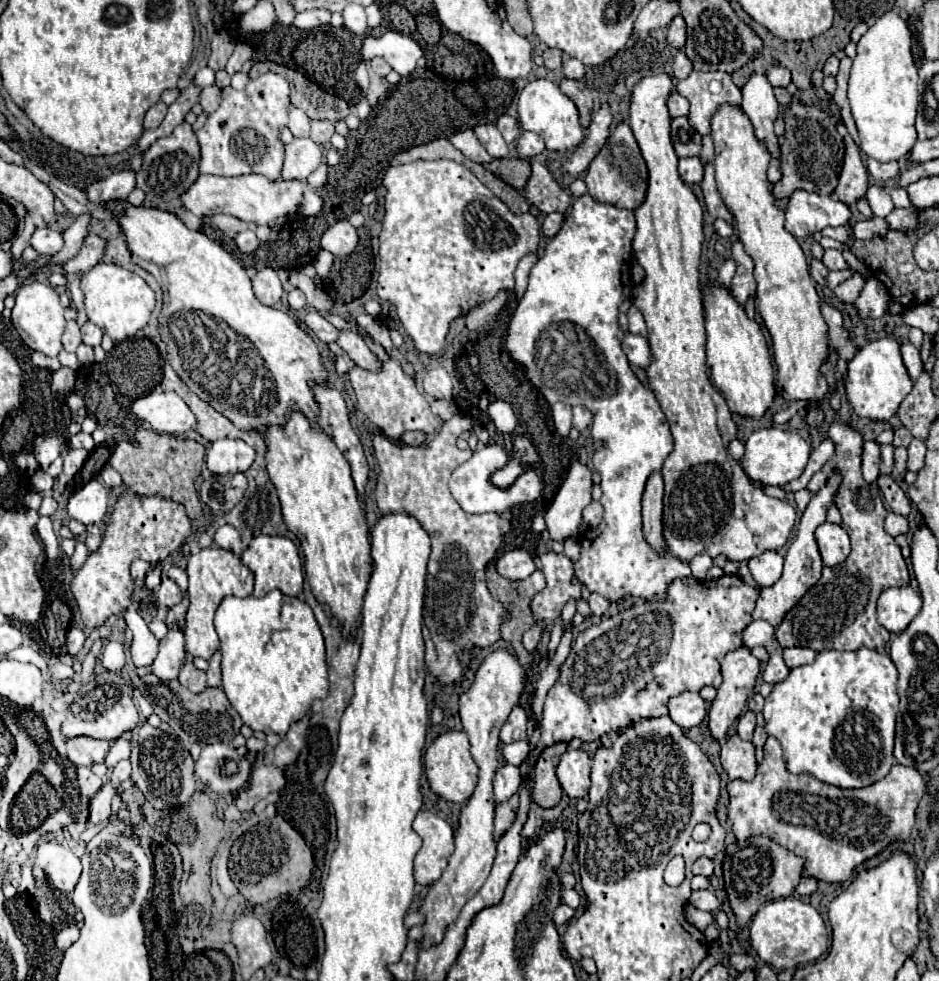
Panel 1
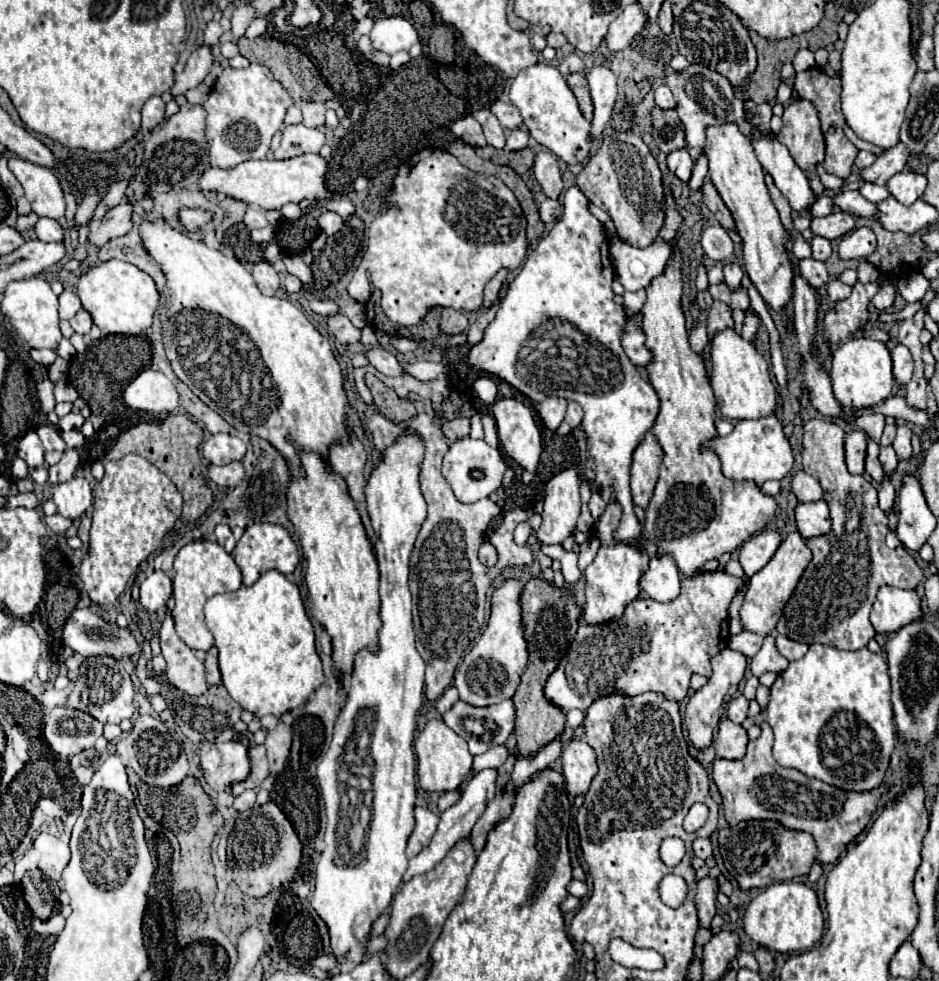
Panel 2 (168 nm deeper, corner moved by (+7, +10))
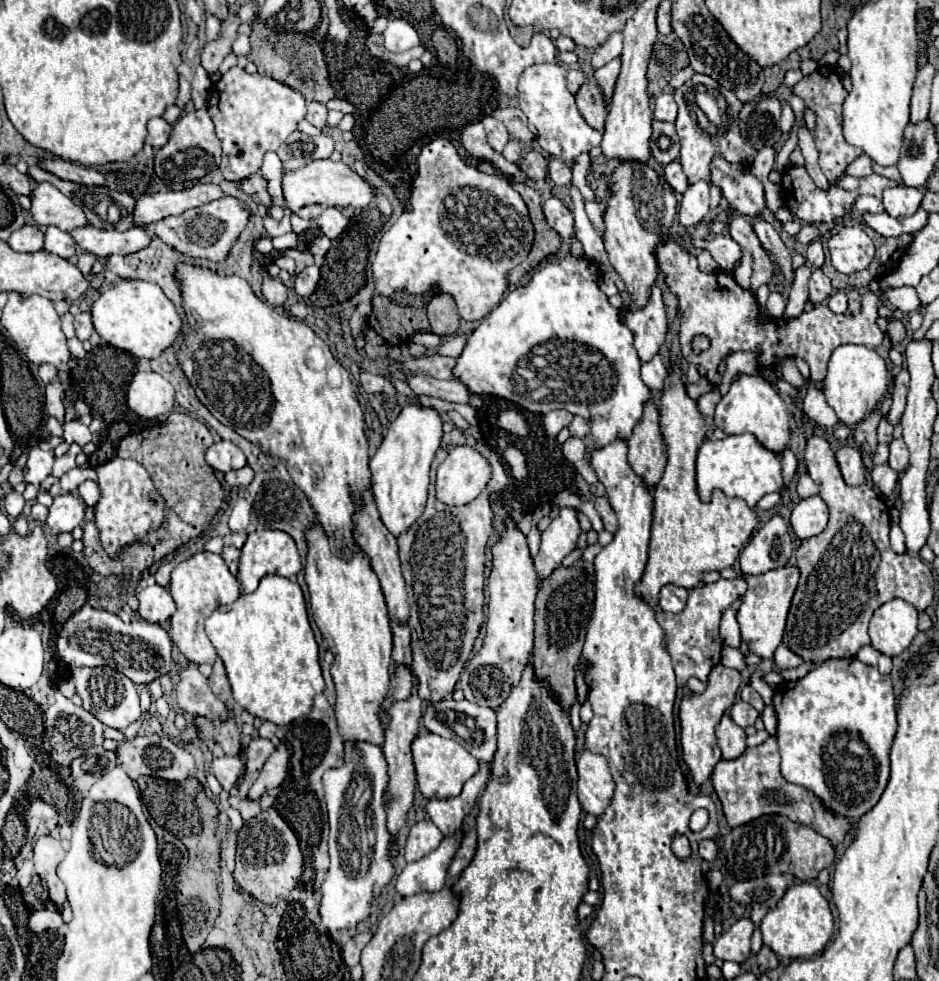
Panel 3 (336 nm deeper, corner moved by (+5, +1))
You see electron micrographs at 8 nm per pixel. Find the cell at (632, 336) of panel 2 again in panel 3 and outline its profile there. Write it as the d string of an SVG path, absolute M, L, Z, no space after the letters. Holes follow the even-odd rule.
M656 354L652 360L642 364L642 382L652 390L652 392L660 392L664 386L664 378L668 374L668 368L664 366L662 358Z

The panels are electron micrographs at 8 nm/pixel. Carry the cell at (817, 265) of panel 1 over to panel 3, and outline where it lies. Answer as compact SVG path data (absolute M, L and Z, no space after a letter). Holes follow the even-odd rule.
M814 268L812 278L808 282L808 290L810 290L810 302L812 304L822 304L832 294L830 278L820 268Z

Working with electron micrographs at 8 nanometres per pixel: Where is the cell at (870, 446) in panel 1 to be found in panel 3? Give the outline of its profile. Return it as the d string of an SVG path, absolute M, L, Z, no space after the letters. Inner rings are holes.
M854 446L840 448L836 452L836 460L838 460L838 466L840 466L840 472L842 472L844 480L850 486L858 486L858 484L864 482L866 470L864 470L862 456L860 456L860 450L858 448L854 448Z

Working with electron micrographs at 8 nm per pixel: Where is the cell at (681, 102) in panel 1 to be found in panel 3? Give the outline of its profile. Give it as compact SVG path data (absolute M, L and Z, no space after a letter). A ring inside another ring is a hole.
M660 94L656 100L654 100L654 118L656 120L664 120L664 122L674 122L676 120L676 114L678 114L678 106L674 102L674 96L672 94Z

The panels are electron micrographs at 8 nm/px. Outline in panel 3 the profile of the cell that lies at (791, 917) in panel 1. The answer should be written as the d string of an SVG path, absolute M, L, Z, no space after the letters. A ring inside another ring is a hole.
M796 882L786 894L778 900L776 908L768 910L760 924L764 946L772 948L776 956L782 958L810 958L818 954L834 932L834 916L826 898L812 882Z

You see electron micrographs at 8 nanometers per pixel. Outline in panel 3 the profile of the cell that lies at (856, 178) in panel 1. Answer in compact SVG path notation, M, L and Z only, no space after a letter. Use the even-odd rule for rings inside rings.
M820 66L814 74L810 76L804 76L794 88L792 92L796 96L800 96L804 100L804 104L808 108L812 108L816 112L816 128L812 132L814 136L814 142L818 146L818 152L820 152L820 168L824 172L824 176L828 178L828 182L836 182L840 176L844 176L848 164L852 164L860 154L862 150L856 148L856 146L850 146L846 140L844 140L844 134L842 134L842 102L846 98L846 90L842 88L842 82L840 82L840 76L836 74L836 70L832 66Z

